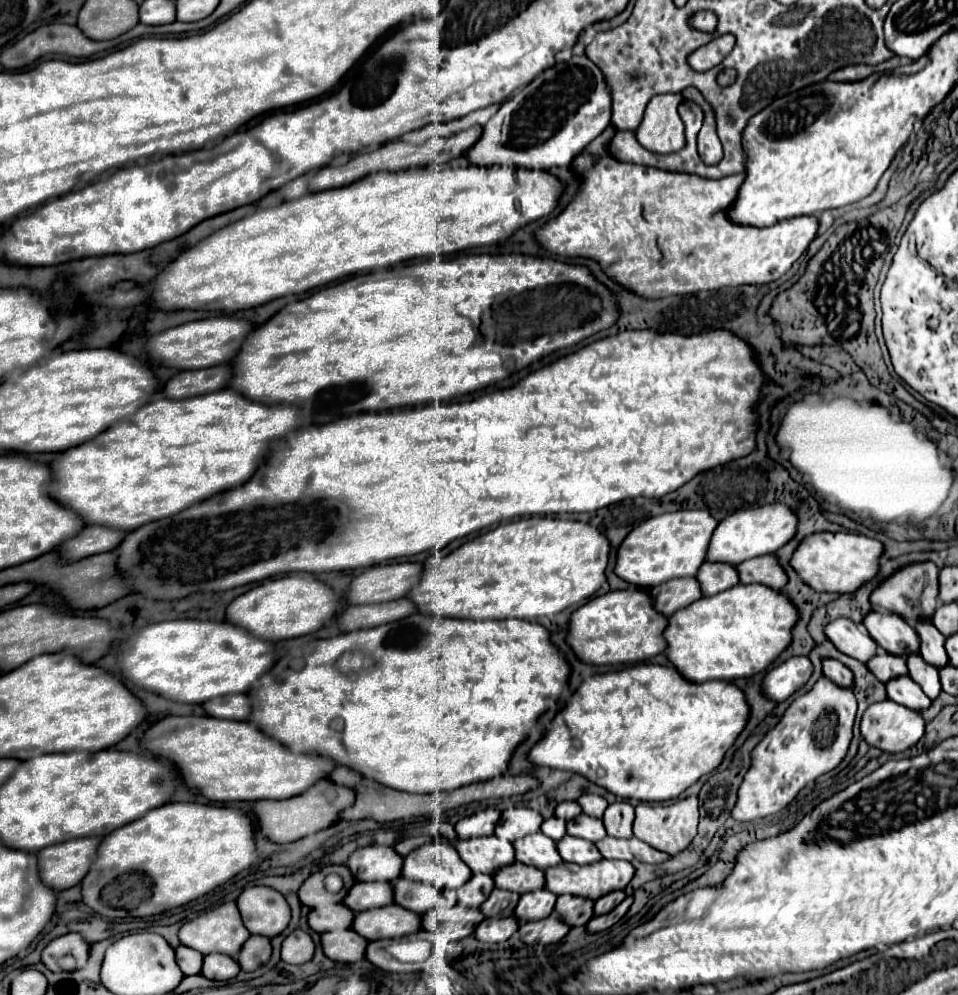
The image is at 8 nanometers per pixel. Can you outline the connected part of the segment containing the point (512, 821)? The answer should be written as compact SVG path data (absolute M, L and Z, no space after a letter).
M510 807L502 813L494 835L514 843L518 837L526 837L530 833L536 833L540 829L542 821L544 821L544 817L538 811L532 811L526 807Z

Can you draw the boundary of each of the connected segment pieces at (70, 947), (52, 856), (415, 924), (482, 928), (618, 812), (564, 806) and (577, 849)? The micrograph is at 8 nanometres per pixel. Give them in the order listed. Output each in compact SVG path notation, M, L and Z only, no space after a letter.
M78 933L52 939L42 951L42 963L50 971L76 971L88 959L90 945Z
M102 837L70 839L38 851L40 881L54 891L78 885L88 873L100 841Z
M386 905L382 909L368 909L354 917L352 929L368 941L392 939L416 933L420 929L420 915L402 909L400 905Z
M502 917L502 919L484 919L476 931L474 937L482 943L502 943L508 941L516 931L520 923L516 917Z
M626 801L612 803L608 805L602 821L610 837L629 839L633 836L634 807Z
M562 801L562 803L558 803L554 815L564 819L564 821L570 821L570 819L578 817L580 813L582 813L582 809L580 809L580 805L576 801Z
M566 835L556 845L558 845L558 851L560 851L562 859L570 861L570 863L588 865L592 859L596 859L596 861L602 859L598 847L594 843L590 843L590 841L586 841L586 839L578 839L578 837Z

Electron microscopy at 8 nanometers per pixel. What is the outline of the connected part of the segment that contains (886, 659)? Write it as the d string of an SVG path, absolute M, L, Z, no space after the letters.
M878 651L868 663L866 667L882 681L890 681L894 677L900 677L900 675L908 675L908 667L906 667L906 657L898 657L898 655L892 655L892 653L886 653L886 651Z

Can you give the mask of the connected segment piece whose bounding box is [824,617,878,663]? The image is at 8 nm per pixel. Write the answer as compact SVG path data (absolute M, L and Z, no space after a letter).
M838 617L838 619L830 621L824 627L824 633L842 653L846 653L862 663L866 663L878 649L874 639L868 635L868 631L860 625L856 625L854 621L850 621L848 617Z

